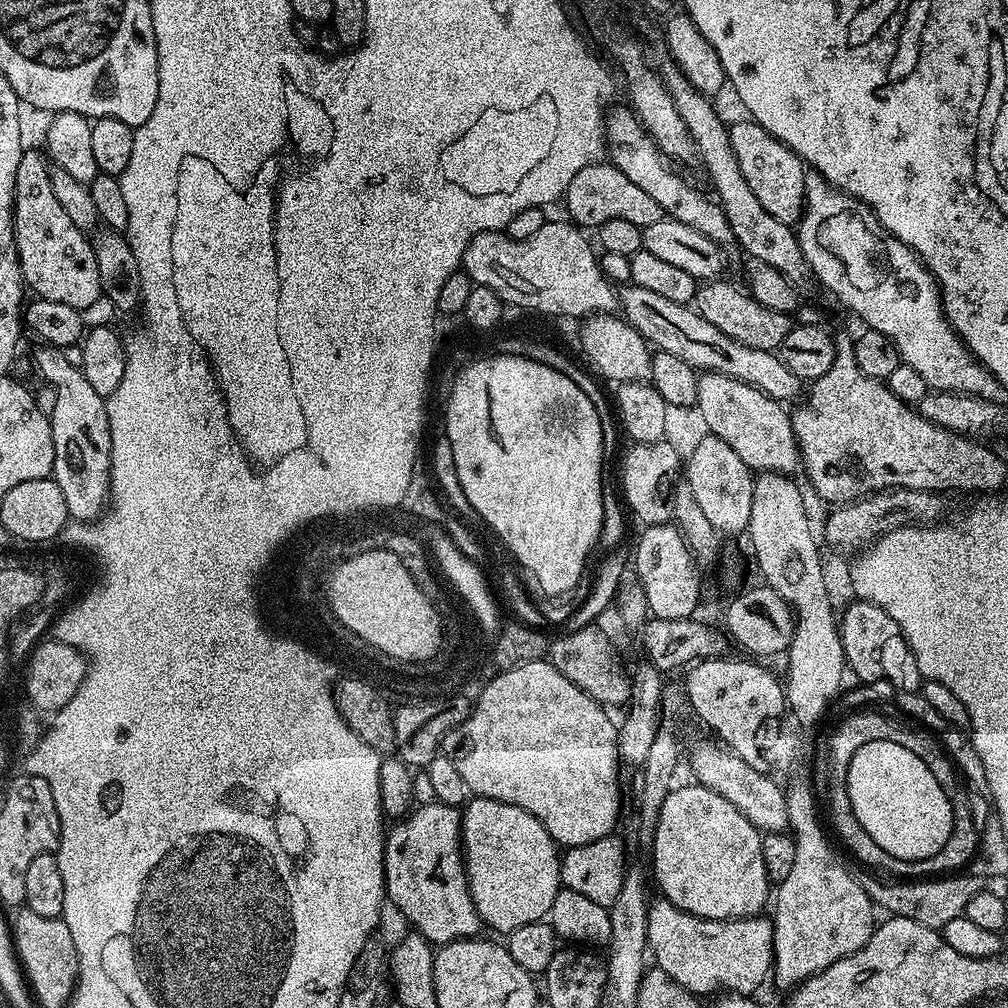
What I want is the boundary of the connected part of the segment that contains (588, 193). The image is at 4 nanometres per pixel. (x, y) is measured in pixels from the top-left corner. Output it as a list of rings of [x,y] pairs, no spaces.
[[[611,162],[582,166],[582,170],[574,174],[570,186],[564,191],[562,204],[568,207],[567,219],[584,230],[599,229],[600,224],[610,222],[612,218],[626,218],[626,222],[634,222],[634,226],[643,230],[666,216],[658,202],[646,194],[646,190],[630,182],[630,178],[626,178],[626,174],[622,174],[622,170],[618,170]]]

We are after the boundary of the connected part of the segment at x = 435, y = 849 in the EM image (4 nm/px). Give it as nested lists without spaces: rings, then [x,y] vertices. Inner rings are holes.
[[[435,802],[421,804],[393,824],[396,825],[393,828],[391,825],[384,837],[384,891],[387,899],[402,910],[409,925],[432,946],[479,937],[482,921],[474,906],[468,870],[464,867],[461,809]]]

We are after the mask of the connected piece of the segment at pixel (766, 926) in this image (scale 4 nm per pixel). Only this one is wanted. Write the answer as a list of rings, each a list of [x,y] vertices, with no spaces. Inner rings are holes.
[[[657,898],[648,906],[648,950],[651,959],[656,959],[655,967],[666,970],[674,982],[701,998],[716,991],[752,994],[772,971],[772,922],[760,914],[739,920],[707,920]]]

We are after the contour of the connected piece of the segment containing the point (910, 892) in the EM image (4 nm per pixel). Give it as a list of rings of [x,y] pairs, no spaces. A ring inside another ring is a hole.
[[[945,874],[939,878],[908,878],[903,882],[887,884],[884,880],[875,880],[872,876],[859,877],[862,890],[872,899],[873,905],[885,908],[885,913],[894,916],[905,916],[914,922],[922,922],[922,926],[930,926],[943,930],[946,922],[954,922],[954,918],[963,916],[966,902],[974,898],[974,894],[982,891],[979,878],[964,876],[968,874]]]

